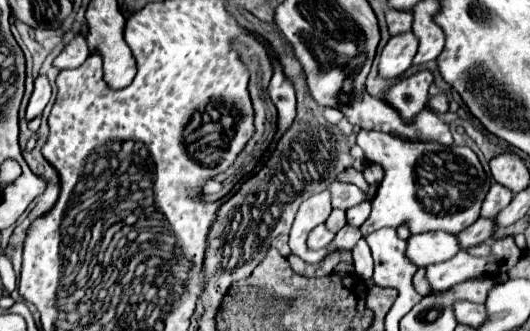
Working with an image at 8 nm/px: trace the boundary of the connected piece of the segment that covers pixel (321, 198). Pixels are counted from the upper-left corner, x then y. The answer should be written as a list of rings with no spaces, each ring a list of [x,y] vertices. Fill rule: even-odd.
[[[329,190],[319,192],[315,196],[307,198],[299,206],[297,216],[295,216],[295,222],[293,222],[291,232],[289,232],[289,248],[301,260],[305,260],[309,264],[317,264],[323,258],[327,258],[331,252],[337,252],[339,250],[339,246],[335,246],[335,250],[331,250],[331,248],[309,250],[305,246],[305,240],[307,240],[307,234],[311,232],[311,228],[317,226],[317,224],[321,224],[321,222],[325,222],[329,214],[331,214],[331,196],[329,196]]]

